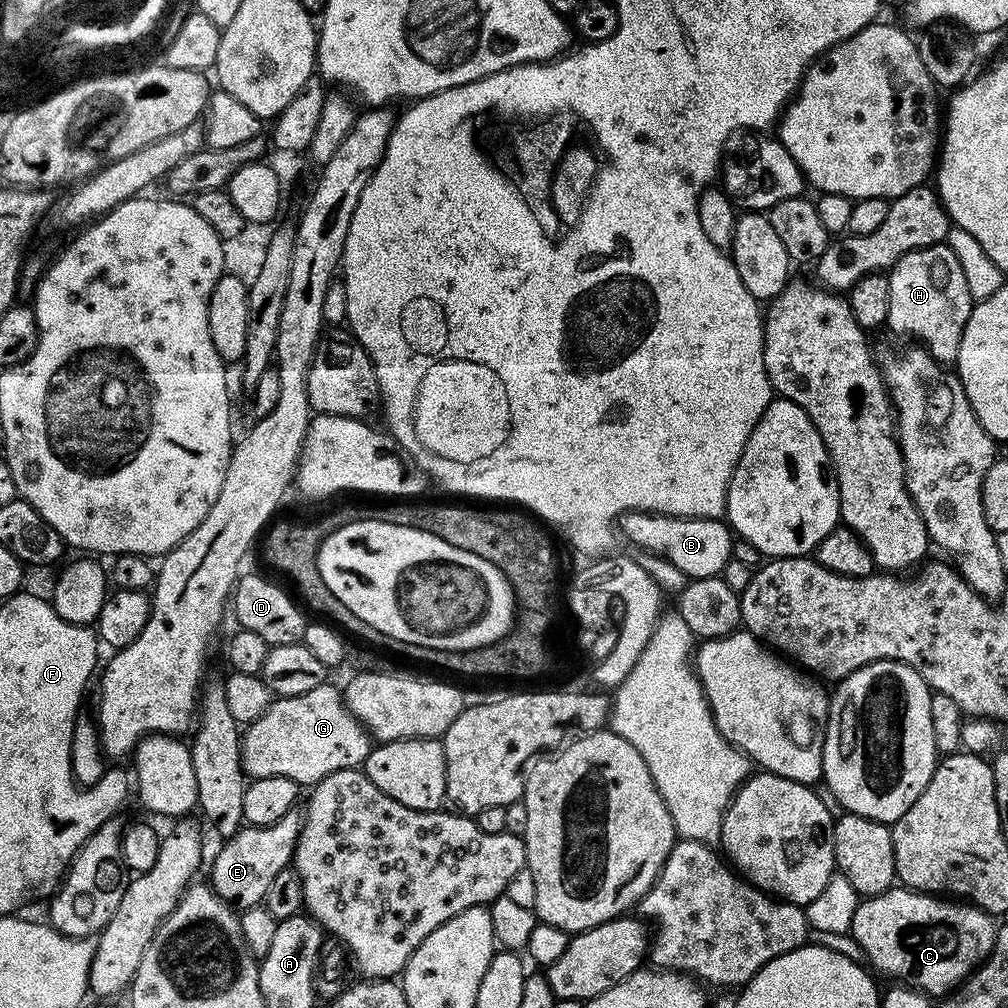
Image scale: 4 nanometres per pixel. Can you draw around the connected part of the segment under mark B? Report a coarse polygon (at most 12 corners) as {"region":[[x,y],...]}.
{"region":[[626,512],[620,532],[685,578],[720,576],[723,519]]}

